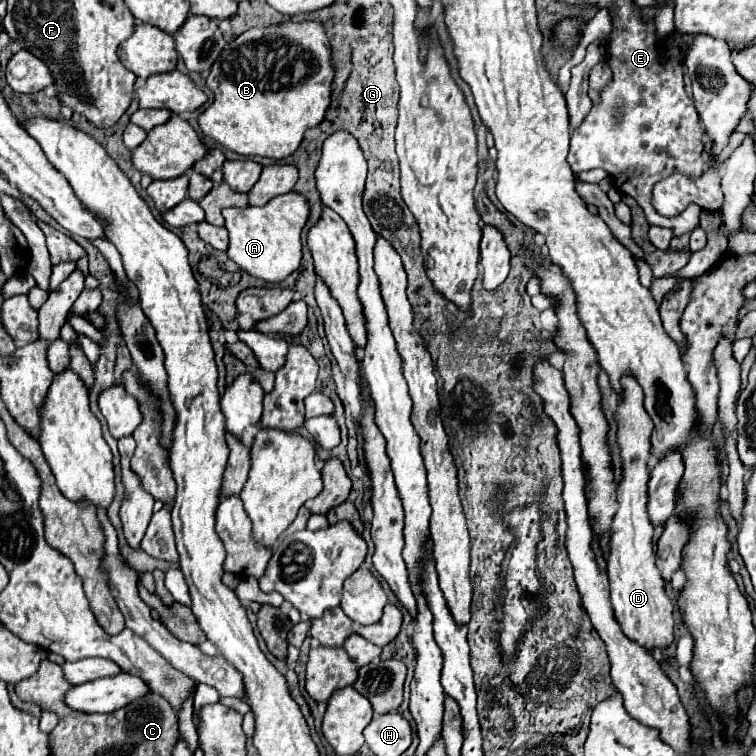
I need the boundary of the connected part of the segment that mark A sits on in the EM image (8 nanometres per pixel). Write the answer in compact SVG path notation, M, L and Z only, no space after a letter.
M286 193L270 199L264 207L224 209L226 229L230 233L228 257L248 275L266 283L280 283L298 269L302 259L300 233L308 219L308 205L300 193Z

